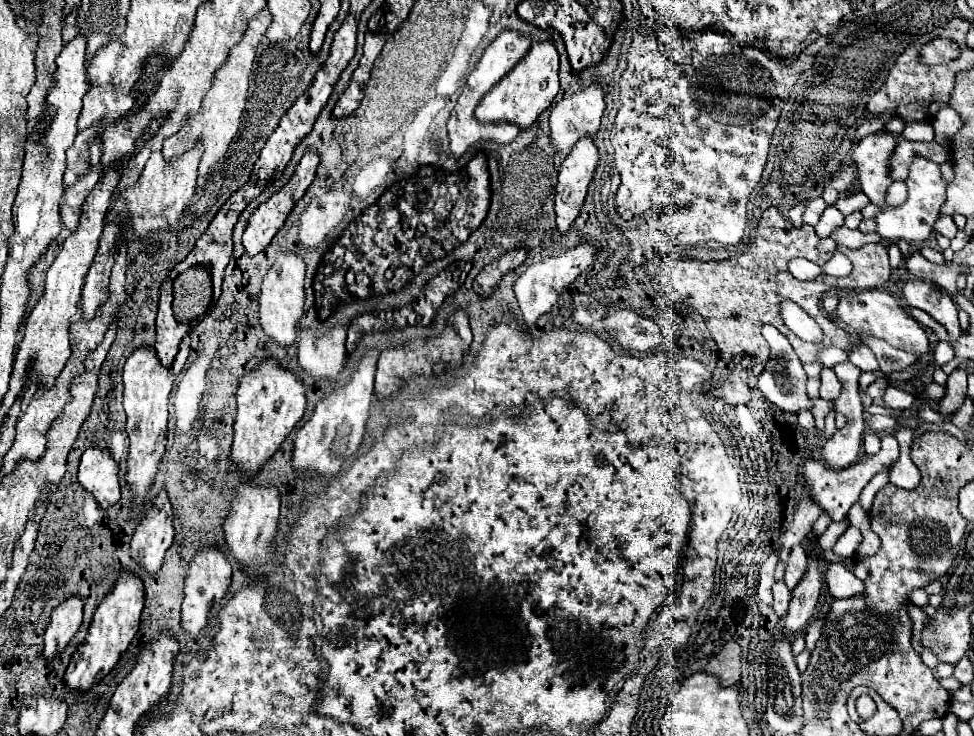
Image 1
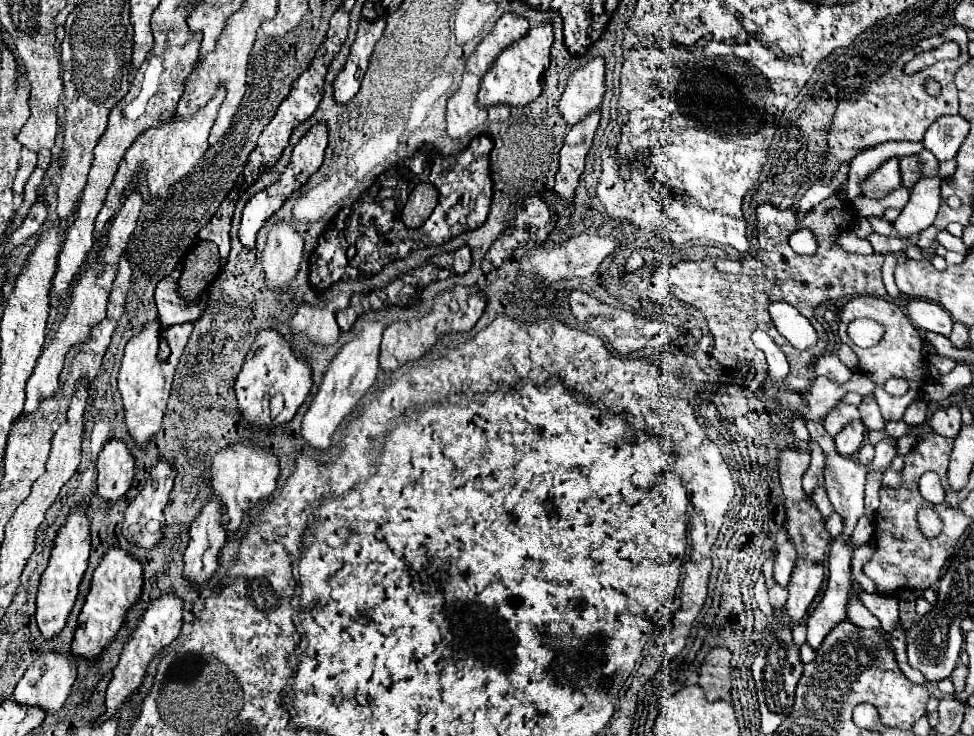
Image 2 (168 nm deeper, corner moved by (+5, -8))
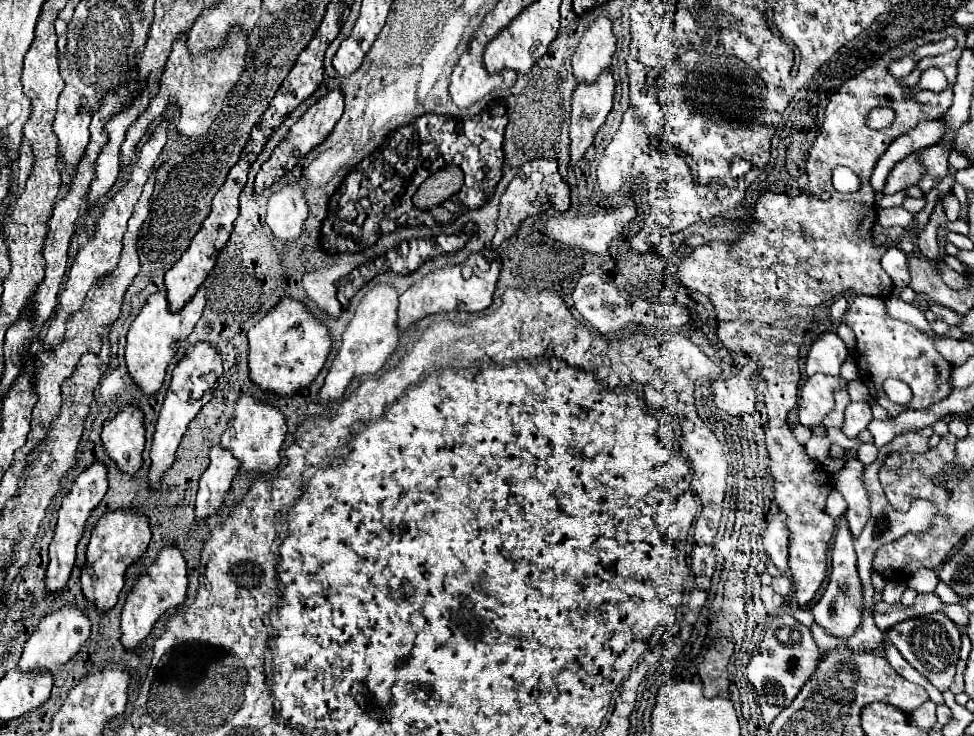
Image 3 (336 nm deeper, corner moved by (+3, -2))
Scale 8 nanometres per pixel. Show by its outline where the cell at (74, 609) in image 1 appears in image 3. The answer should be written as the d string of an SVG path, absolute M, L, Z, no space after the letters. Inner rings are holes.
M94 463L90 465L84 473L78 475L78 479L74 481L70 493L64 497L62 507L58 511L58 523L56 523L56 531L54 531L54 539L50 543L50 563L46 569L46 595L58 595L58 591L62 591L68 585L70 573L74 569L74 561L76 561L76 545L82 539L84 533L84 523L88 519L88 515L92 513L92 509L102 501L104 493L108 489L108 481L106 481L106 469L102 463Z

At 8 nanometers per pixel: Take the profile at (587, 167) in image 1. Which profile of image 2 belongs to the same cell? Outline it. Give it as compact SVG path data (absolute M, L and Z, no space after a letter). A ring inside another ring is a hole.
M600 109L590 113L590 117L578 121L578 125L570 125L566 133L564 147L560 151L560 169L556 173L554 189L562 199L568 199L570 203L574 199L580 173L584 171L586 153L592 147L598 123L600 123Z

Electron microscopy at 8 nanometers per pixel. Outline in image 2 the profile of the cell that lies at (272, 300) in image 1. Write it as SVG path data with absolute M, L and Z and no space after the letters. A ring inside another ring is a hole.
M284 221L272 225L262 251L262 265L270 289L280 291L290 283L302 261L302 249L304 239L296 227Z

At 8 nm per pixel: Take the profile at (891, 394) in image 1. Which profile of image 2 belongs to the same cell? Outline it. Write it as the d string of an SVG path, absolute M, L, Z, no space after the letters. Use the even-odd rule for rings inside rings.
M864 295L864 297L854 297L852 301L848 301L844 305L844 309L840 311L840 339L842 343L850 345L854 349L854 353L858 355L858 369L860 373L866 373L866 377L870 377L870 381L874 381L874 397L878 401L878 407L882 411L882 417L902 417L904 411L908 409L908 405L918 397L918 391L920 391L920 383L926 381L926 375L922 373L922 365L924 365L924 355L922 355L922 337L918 333L916 327L912 327L910 319L904 315L904 311L886 301L886 299L880 299L880 297L872 297L872 295ZM858 317L870 317L870 319L876 319L878 323L882 323L886 327L886 333L884 337L880 339L878 345L870 347L870 349L860 349L856 347L848 333L846 333L846 327L850 321L858 319ZM892 377L902 377L910 383L910 391L904 395L904 397L890 397L886 391L884 391L884 383Z

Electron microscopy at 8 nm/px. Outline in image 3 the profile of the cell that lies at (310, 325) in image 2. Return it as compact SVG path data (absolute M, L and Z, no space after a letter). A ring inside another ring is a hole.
M340 263L340 265L328 267L328 269L312 269L302 279L308 299L312 299L332 319L338 319L342 313L342 305L336 299L336 285L352 269L354 267L350 263Z

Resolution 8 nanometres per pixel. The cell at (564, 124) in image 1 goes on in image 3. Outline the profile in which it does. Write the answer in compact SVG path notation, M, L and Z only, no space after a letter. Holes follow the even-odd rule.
M598 17L584 33L578 49L572 55L576 83L596 83L598 77L610 69L614 51L616 37L612 33L612 23L606 17Z

